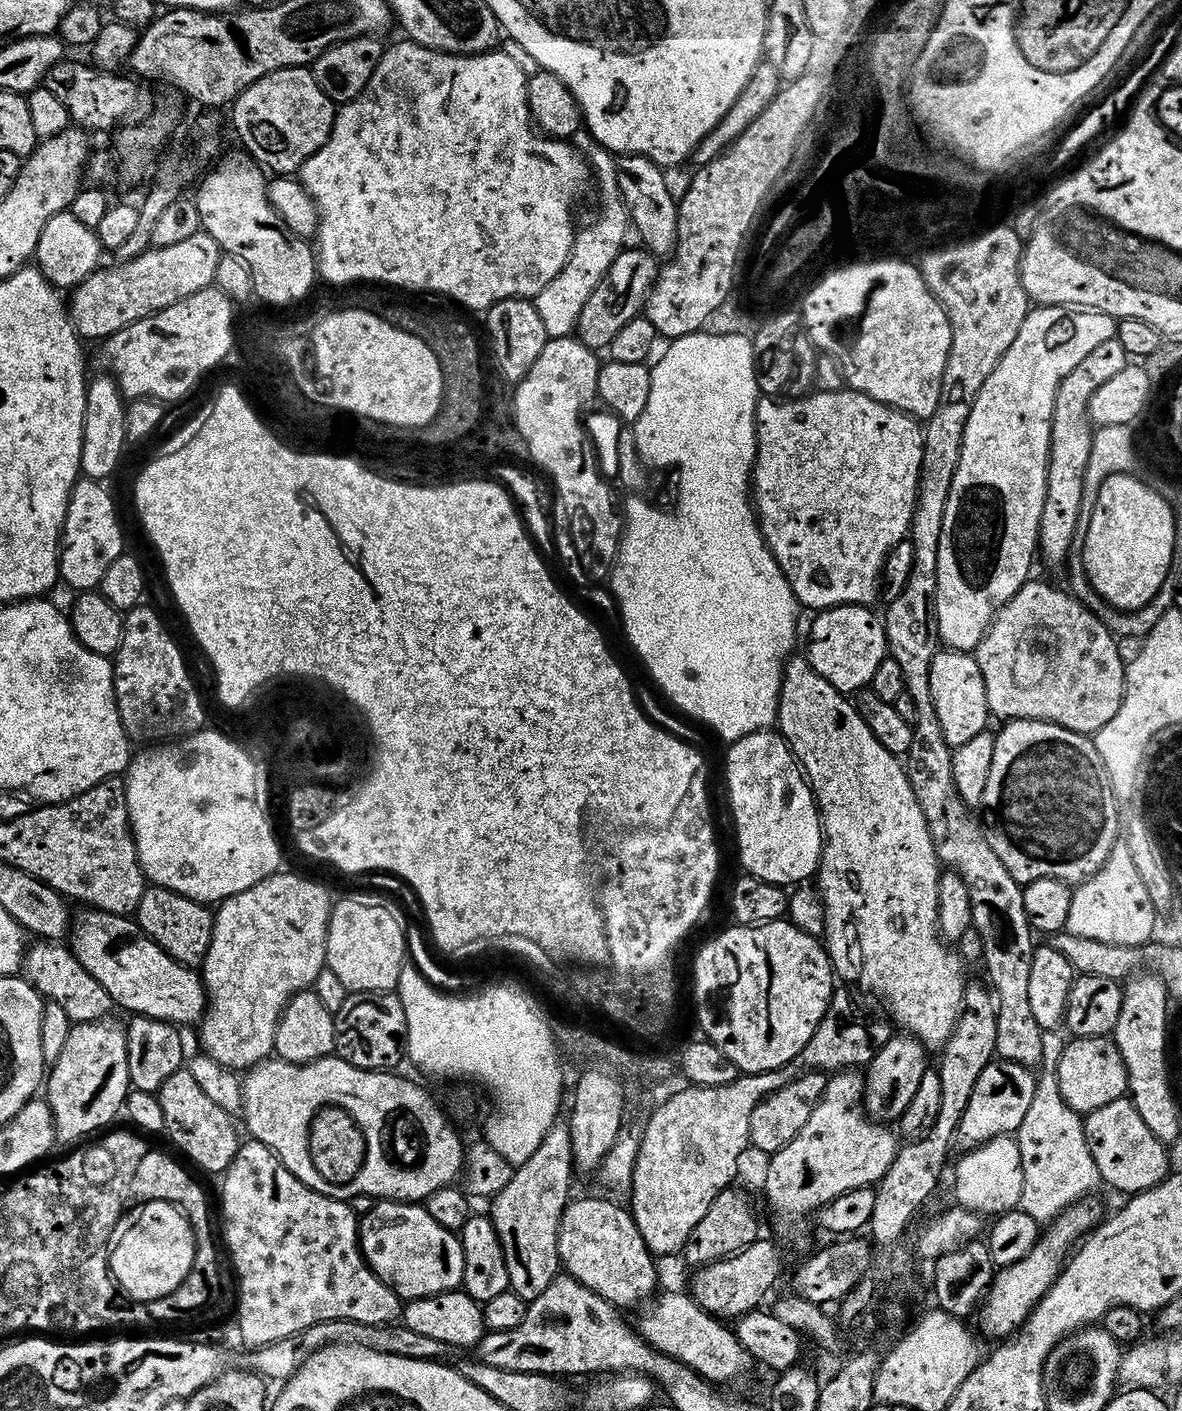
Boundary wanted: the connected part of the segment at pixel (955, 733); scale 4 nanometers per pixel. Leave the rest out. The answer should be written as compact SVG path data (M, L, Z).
M955 650L943 651L937 651L932 657L932 669L929 674L930 690L941 734L948 746L955 750L970 742L968 736L974 739L978 738L978 734L989 731L990 713L986 702L986 686L982 678L982 670L978 666L975 655Z

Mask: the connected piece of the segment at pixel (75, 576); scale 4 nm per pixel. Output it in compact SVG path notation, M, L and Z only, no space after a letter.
M81 478L77 480L72 495L68 497L68 513L62 529L62 551L58 556L59 579L63 583L65 580L76 592L88 592L91 588L99 589L106 578L106 570L110 570L110 566L114 566L114 562L118 562L118 558L126 552L124 532L120 529L120 516L116 513L116 504L104 487L99 480Z

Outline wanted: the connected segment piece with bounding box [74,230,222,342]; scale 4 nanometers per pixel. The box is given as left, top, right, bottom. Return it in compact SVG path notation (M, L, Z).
M201 230L195 236L186 238L186 242L178 242L174 246L166 246L165 248L152 246L149 249L149 252L134 257L125 268L120 268L117 272L110 273L109 276L93 274L75 289L74 323L77 332L85 341L103 342L110 336L118 335L119 332L129 328L132 324L151 317L157 310L168 307L177 297L187 298L193 296L195 292L215 285L222 251L220 243L209 236L207 232Z

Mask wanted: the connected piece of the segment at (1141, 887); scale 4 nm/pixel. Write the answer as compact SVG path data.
M1127 850L1117 851L1098 877L1100 880L1096 880L1096 884L1088 884L1084 892L1077 890L1080 904L1072 904L1068 912L1067 931L1083 940L1135 950L1151 938L1152 930L1158 925L1158 915L1148 899L1147 886L1143 884L1131 854Z

